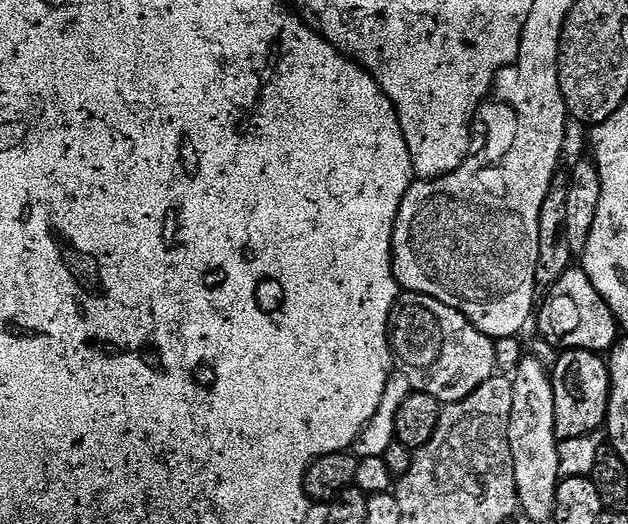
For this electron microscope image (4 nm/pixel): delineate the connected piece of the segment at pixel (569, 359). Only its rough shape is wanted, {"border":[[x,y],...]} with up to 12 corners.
{"border":[[567,350],[551,370],[557,436],[609,417],[609,364]]}

